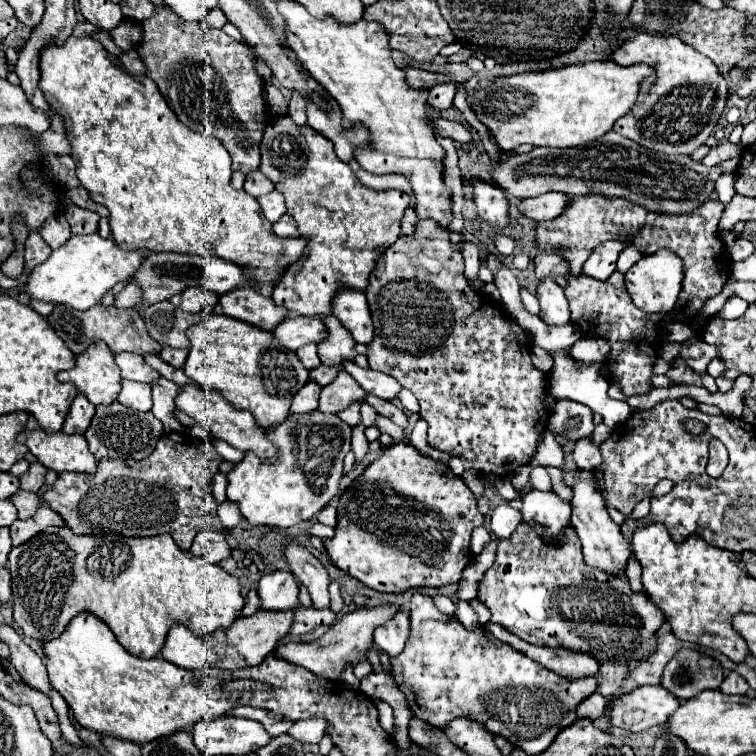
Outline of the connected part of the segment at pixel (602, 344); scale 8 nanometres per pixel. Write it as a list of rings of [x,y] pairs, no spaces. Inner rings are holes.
[[[583,336],[571,346],[571,354],[575,360],[593,364],[593,362],[605,362],[611,346],[607,344],[605,338],[595,338],[595,336]]]

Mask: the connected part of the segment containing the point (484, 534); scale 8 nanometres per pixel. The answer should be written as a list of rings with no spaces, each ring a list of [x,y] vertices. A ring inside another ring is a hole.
[[[475,528],[473,538],[471,538],[471,552],[473,552],[473,556],[479,556],[489,542],[491,542],[491,534],[485,528]]]

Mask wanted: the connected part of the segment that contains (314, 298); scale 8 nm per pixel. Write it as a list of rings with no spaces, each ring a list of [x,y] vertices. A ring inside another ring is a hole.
[[[281,116],[277,120],[271,120],[265,128],[263,140],[261,140],[261,166],[259,170],[271,178],[275,184],[275,190],[285,196],[287,202],[287,214],[297,220],[299,234],[309,240],[307,252],[303,258],[297,260],[297,264],[291,264],[279,284],[273,288],[273,300],[279,306],[285,306],[289,312],[299,316],[327,316],[331,312],[331,300],[341,288],[351,288],[365,292],[369,284],[369,276],[375,270],[375,262],[381,258],[381,254],[397,242],[401,236],[401,220],[405,210],[411,206],[411,196],[407,196],[401,190],[371,190],[365,188],[355,172],[349,168],[349,164],[341,162],[335,156],[331,140],[325,136],[319,136],[309,126],[297,126],[289,116]],[[281,158],[283,170],[277,168],[277,160]]]

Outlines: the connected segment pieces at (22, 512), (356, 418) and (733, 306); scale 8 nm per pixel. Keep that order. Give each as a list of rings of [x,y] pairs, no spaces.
[[[25,490],[15,492],[15,496],[11,496],[11,500],[13,500],[13,504],[19,510],[19,520],[27,520],[27,518],[35,516],[37,508],[41,506],[39,496],[33,494],[33,492],[25,492]]]
[[[353,404],[349,410],[343,410],[343,412],[339,412],[339,416],[351,426],[351,428],[355,428],[355,426],[359,426],[361,424],[361,414],[359,414],[359,406],[361,404]]]
[[[729,296],[727,298],[727,302],[723,304],[723,308],[717,312],[717,316],[719,318],[723,318],[723,320],[731,320],[731,318],[739,318],[745,310],[747,310],[747,302],[743,300],[743,298],[739,298],[739,296]]]

